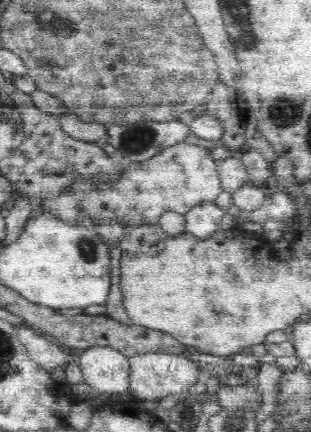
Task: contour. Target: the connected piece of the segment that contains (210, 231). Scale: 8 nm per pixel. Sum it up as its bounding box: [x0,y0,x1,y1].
[184,201,226,239]

